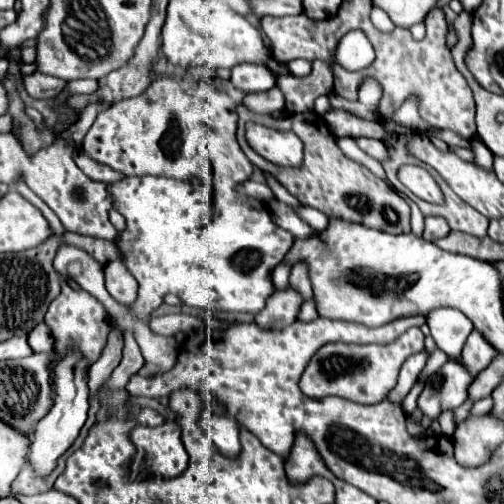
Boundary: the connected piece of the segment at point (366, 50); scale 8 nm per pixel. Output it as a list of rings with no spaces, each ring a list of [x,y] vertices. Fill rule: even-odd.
[[[349,31],[337,43],[333,63],[339,63],[339,67],[347,71],[361,71],[369,67],[373,59],[375,59],[375,51],[371,49],[371,43],[361,33]]]

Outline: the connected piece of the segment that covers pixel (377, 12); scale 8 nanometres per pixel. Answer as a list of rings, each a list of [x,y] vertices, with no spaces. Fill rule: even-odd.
[[[373,9],[373,11],[371,11],[371,21],[373,21],[373,25],[375,25],[379,31],[385,31],[385,33],[389,33],[389,31],[395,29],[395,25],[391,25],[391,19],[387,17],[387,13],[383,13],[381,9]]]

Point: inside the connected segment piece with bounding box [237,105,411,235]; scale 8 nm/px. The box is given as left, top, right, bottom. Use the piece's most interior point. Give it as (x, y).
(328, 180)

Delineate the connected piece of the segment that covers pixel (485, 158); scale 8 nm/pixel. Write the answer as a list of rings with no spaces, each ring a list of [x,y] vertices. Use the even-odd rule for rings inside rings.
[[[473,141],[473,153],[477,165],[483,165],[483,169],[493,169],[493,153],[481,141]]]

